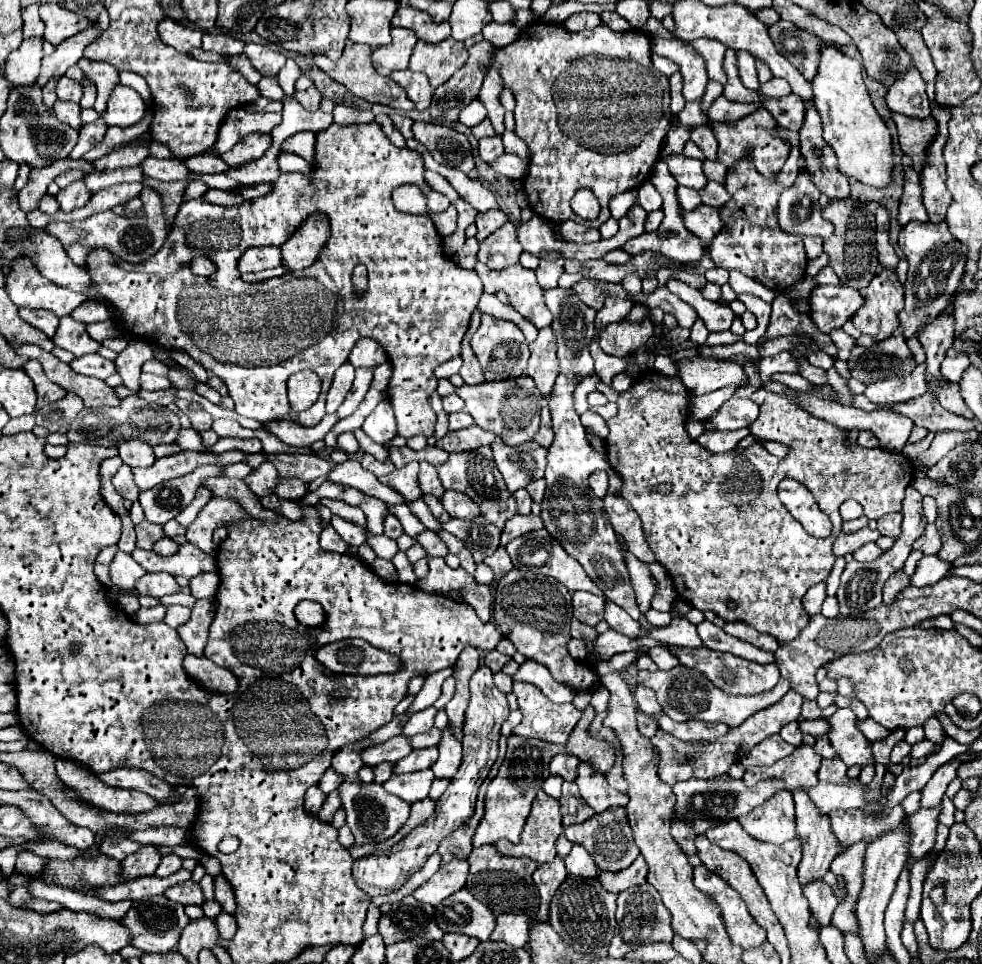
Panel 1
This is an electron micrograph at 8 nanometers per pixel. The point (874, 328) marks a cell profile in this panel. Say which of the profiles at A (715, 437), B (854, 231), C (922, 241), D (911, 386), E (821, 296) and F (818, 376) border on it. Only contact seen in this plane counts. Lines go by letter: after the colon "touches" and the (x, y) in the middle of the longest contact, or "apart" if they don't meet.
A: apart
B: touches (871, 279)
C: touches (903, 307)
D: apart
E: touches (859, 307)
F: apart

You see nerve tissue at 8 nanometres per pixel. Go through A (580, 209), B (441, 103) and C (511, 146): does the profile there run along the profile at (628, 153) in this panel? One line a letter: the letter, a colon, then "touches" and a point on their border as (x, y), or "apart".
A: touches (595, 198)
B: touches (491, 55)
C: touches (523, 142)

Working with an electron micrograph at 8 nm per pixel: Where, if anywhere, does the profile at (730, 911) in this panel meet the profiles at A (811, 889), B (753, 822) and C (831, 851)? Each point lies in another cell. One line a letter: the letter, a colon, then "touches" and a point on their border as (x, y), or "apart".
A: apart
B: apart
C: apart

